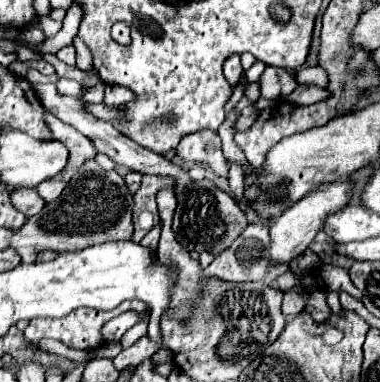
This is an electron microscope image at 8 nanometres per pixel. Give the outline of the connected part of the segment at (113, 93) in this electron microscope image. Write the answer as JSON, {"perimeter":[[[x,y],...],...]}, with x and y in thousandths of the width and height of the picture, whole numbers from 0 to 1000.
{"perimeter":[[[284,220],[279,225],[279,257],[274,257],[279,277],[316,277],[316,272],[332,272],[342,262],[353,262],[347,236],[321,230],[311,220]]]}

